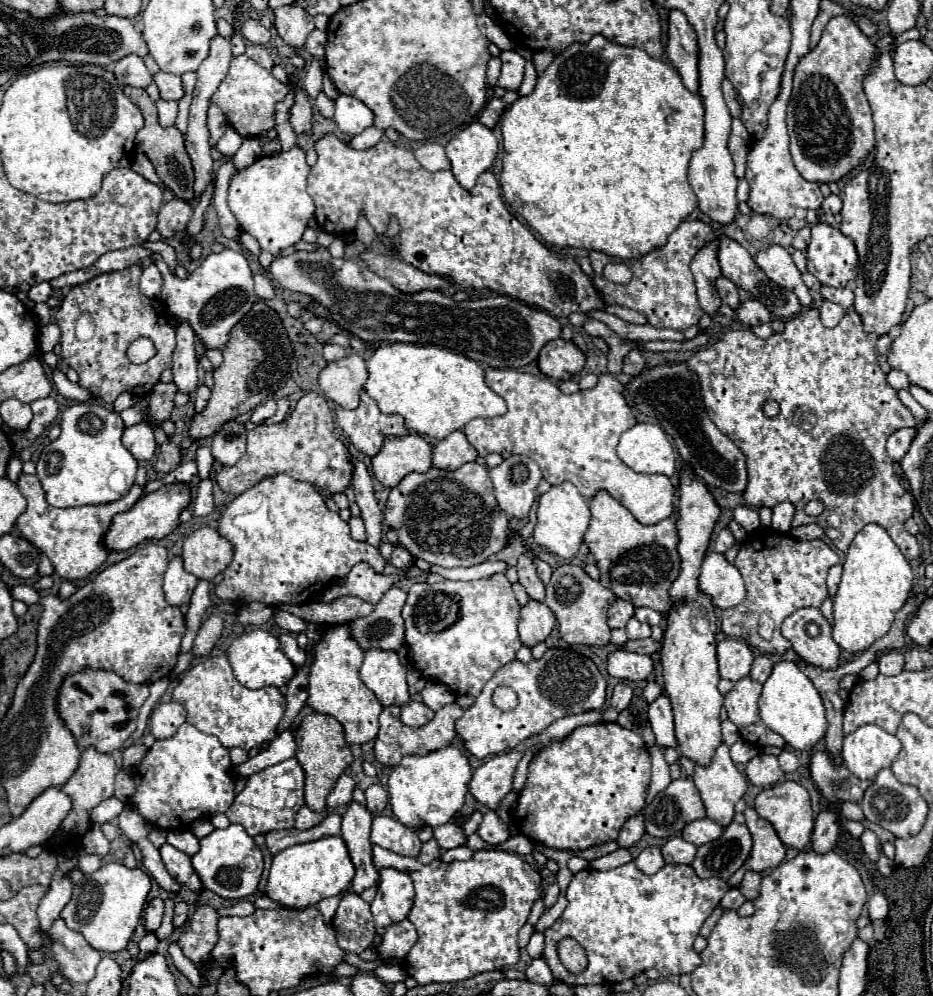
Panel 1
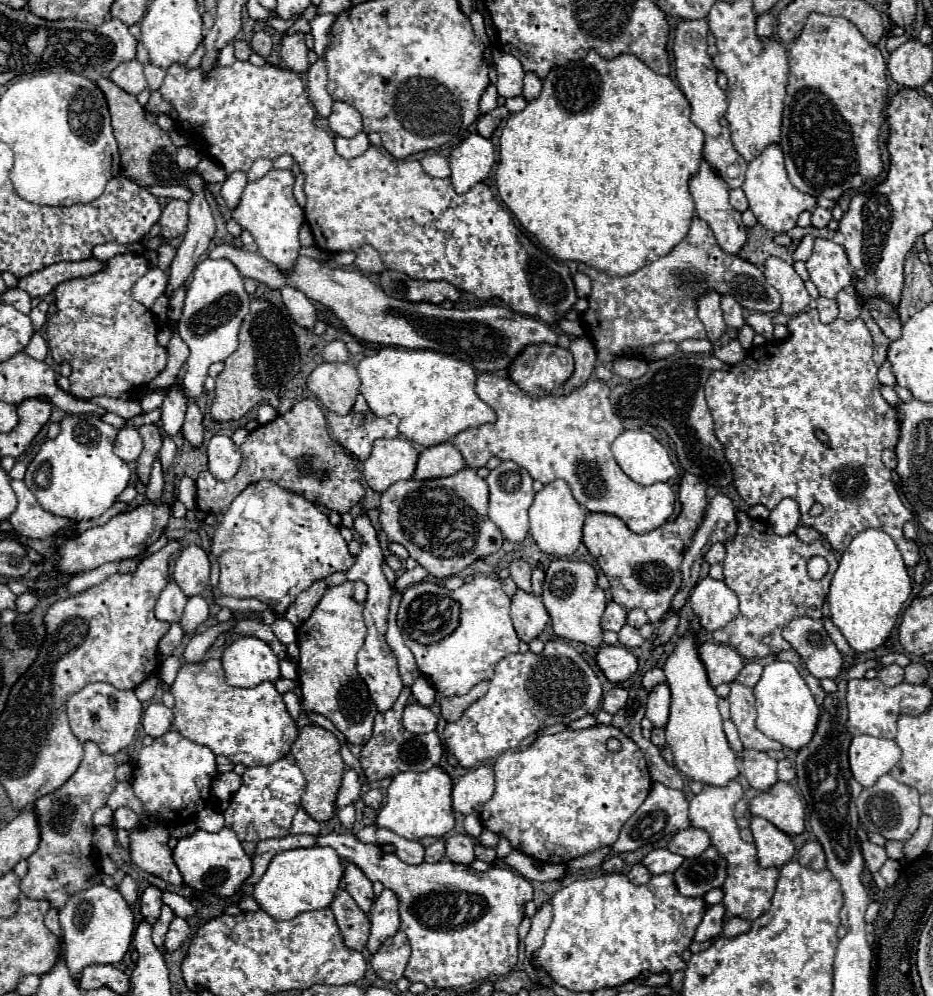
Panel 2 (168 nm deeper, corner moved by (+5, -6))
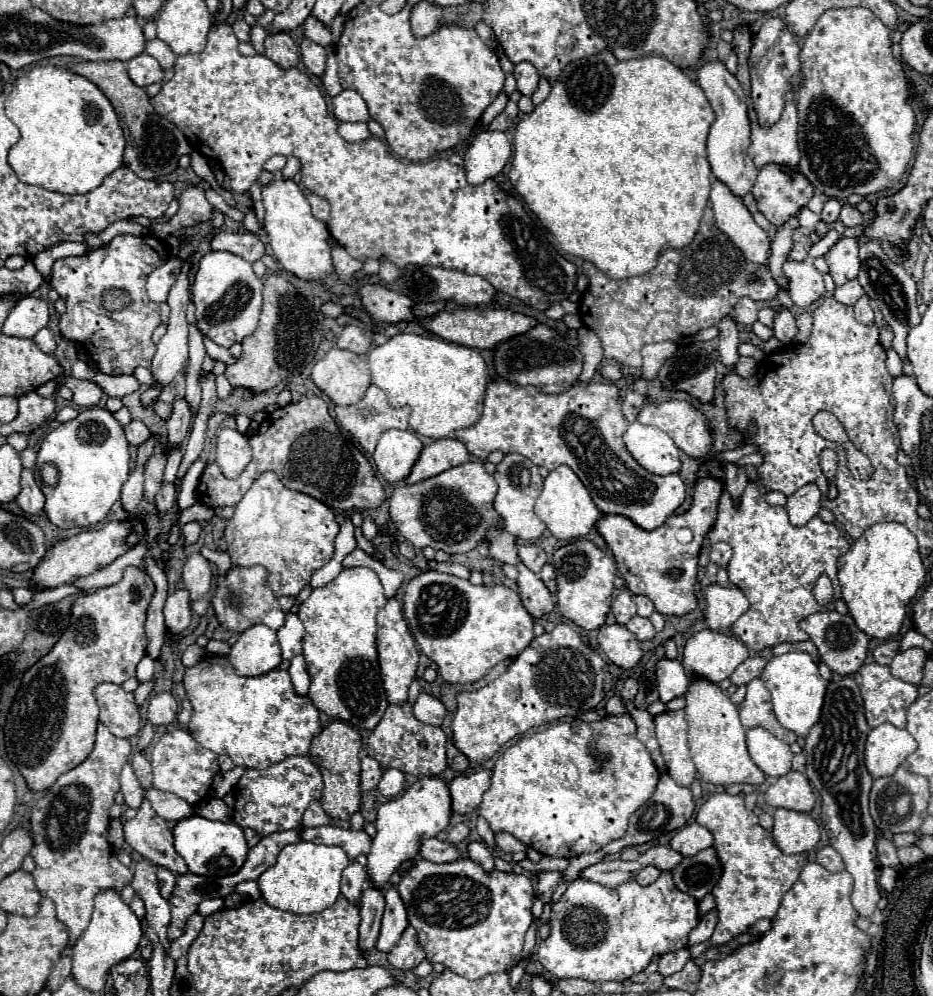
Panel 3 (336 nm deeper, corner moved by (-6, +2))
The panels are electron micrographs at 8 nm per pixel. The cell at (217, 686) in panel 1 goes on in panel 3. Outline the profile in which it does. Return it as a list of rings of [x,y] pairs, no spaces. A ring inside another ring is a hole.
[[[208,654],[200,664],[186,668],[182,682],[186,688],[186,696],[192,704],[192,718],[188,724],[190,734],[198,744],[212,750],[214,754],[230,756],[236,766],[264,770],[272,764],[282,762],[288,756],[306,756],[312,738],[322,732],[318,708],[312,704],[308,696],[300,696],[294,690],[290,674],[286,670],[270,670],[262,676],[242,678],[234,672],[226,656]]]

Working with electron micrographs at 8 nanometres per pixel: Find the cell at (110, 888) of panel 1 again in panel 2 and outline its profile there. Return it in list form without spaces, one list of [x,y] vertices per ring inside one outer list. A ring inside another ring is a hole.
[[[93,884],[85,890],[79,890],[69,898],[69,902],[61,908],[59,912],[59,924],[63,930],[63,940],[65,940],[65,960],[67,968],[73,978],[79,978],[81,970],[89,964],[117,964],[123,960],[125,952],[131,946],[133,930],[135,930],[135,916],[131,906],[125,902],[121,892],[117,888],[107,888],[105,884]]]

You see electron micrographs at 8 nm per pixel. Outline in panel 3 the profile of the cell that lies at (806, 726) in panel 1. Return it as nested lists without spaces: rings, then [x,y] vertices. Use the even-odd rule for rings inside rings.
[[[788,652],[782,656],[774,656],[762,670],[760,678],[772,694],[774,714],[778,722],[784,728],[796,732],[798,736],[808,736],[808,730],[820,718],[820,710],[822,710],[822,702],[824,702],[824,694],[828,686],[828,682],[820,676],[812,656],[806,652]]]

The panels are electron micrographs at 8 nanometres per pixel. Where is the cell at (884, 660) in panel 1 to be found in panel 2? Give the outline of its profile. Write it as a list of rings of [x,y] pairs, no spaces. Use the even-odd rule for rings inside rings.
[[[891,664],[891,666],[885,666],[879,670],[879,676],[877,676],[885,686],[897,686],[899,682],[903,682],[903,668],[897,666],[897,664]]]

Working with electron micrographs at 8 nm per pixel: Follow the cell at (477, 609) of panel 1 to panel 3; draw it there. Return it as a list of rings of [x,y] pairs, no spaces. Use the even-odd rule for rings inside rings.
[[[438,570],[422,572],[408,582],[402,610],[420,652],[426,654],[432,662],[436,662],[440,676],[452,684],[472,684],[484,678],[484,674],[490,668],[494,668],[498,662],[510,656],[518,656],[534,638],[534,618],[526,612],[526,608],[520,602],[520,596],[512,588],[474,586],[468,580]]]

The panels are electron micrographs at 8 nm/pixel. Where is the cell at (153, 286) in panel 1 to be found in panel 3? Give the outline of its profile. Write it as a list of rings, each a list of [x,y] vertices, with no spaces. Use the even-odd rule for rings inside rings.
[[[170,258],[164,266],[150,272],[150,276],[146,280],[146,290],[148,290],[148,296],[152,302],[160,304],[168,298],[168,292],[180,274],[180,266],[182,266],[180,258]]]

